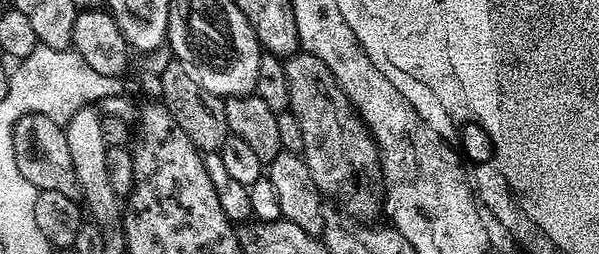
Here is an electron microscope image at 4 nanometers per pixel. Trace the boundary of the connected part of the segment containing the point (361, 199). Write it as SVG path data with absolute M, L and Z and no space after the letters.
M298 51L293 54L292 57L285 61L285 70L287 71L287 87L291 87L291 99L289 100L288 112L295 115L295 119L299 119L299 127L303 130L303 156L307 167L311 171L311 179L315 179L315 187L319 187L322 198L334 201L339 208L340 212L344 214L346 218L354 217L355 220L361 221L357 223L373 223L378 216L382 216L385 207L385 172L381 166L381 150L377 147L377 140L373 138L372 133L369 132L369 128L365 126L364 121L361 120L361 114L357 112L354 104L350 101L349 97L341 89L340 81L335 79L332 68L322 58L318 57L316 52L313 51Z

